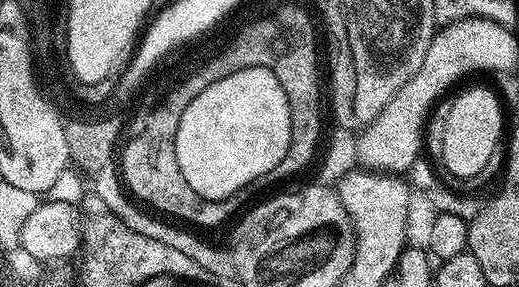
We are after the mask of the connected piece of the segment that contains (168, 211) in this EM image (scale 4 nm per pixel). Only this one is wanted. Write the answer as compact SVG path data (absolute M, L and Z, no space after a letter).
M213 64L207 65L207 68L199 71L195 77L187 81L187 84L183 84L182 88L178 89L178 93L170 96L166 108L156 112L148 128L145 128L144 134L132 146L124 146L120 152L120 160L126 166L128 180L134 186L130 194L135 199L144 200L145 202L142 202L145 205L150 204L151 206L148 206L151 209L156 208L157 210L154 210L157 213L198 226L218 226L224 223L239 210L241 201L238 196L230 196L220 201L205 200L185 181L180 164L176 160L175 136L179 129L180 118L183 117L183 112L189 102L192 102L198 94L203 93L212 82L214 82Z

